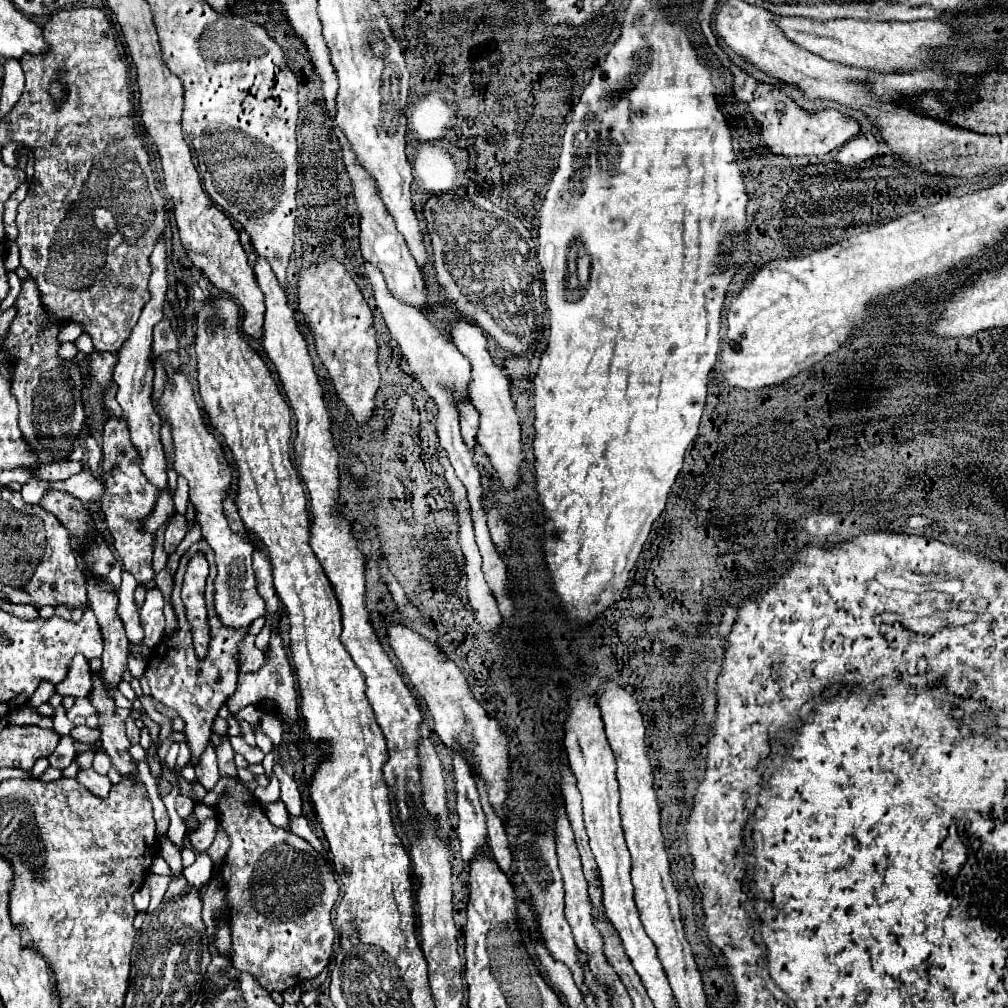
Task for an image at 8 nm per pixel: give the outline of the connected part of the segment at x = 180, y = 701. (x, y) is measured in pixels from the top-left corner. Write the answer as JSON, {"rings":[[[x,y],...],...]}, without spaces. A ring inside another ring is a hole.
{"rings":[[[203,539],[193,547],[197,547],[199,553],[209,557],[209,585],[205,589],[205,595],[207,595],[207,611],[209,611],[207,619],[211,623],[211,643],[209,643],[207,657],[197,659],[197,655],[193,651],[191,625],[187,623],[185,605],[181,601],[181,595],[179,595],[181,585],[183,585],[183,573],[185,573],[185,567],[189,563],[189,557],[191,557],[191,553],[187,551],[179,561],[179,569],[175,573],[175,591],[173,591],[173,607],[175,607],[175,615],[179,619],[179,629],[169,639],[161,639],[161,643],[155,647],[155,655],[151,657],[151,663],[147,665],[147,671],[145,671],[145,677],[147,677],[149,687],[151,687],[151,695],[155,697],[155,701],[161,701],[169,709],[177,711],[177,715],[185,721],[185,743],[191,751],[189,765],[199,763],[201,753],[207,749],[211,727],[213,727],[213,721],[217,717],[217,711],[221,709],[225,699],[229,695],[233,695],[233,691],[237,689],[237,675],[239,675],[237,643],[247,635],[247,629],[233,631],[233,629],[227,629],[221,625],[221,621],[213,609],[213,581],[217,575],[213,551]]]}

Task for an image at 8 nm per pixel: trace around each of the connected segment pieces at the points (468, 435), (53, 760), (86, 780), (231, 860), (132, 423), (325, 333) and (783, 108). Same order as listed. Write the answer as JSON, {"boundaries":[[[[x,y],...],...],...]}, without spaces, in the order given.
{"boundaries":[[[[467,399],[455,401],[455,405],[457,405],[457,413],[459,413],[459,423],[461,423],[461,435],[467,443],[467,447],[473,451],[475,435],[477,435],[477,429],[479,429],[479,415]]],[[[65,735],[65,737],[61,737],[55,753],[49,757],[50,766],[63,770],[73,762],[76,753],[77,751],[73,747],[73,737]]],[[[85,769],[85,771],[79,771],[77,777],[75,777],[85,789],[89,789],[93,795],[105,799],[109,795],[109,789],[111,789],[111,781],[107,775],[99,775],[95,773],[93,769]]],[[[241,781],[211,809],[231,839],[223,879],[231,905],[233,965],[251,973],[269,993],[315,979],[327,967],[335,939],[331,911],[339,885],[331,865],[305,839],[275,827]]],[[[163,237],[157,241],[155,251],[151,255],[151,279],[149,279],[149,293],[151,299],[149,303],[143,307],[143,313],[139,317],[139,323],[135,325],[131,337],[123,343],[123,347],[119,349],[119,363],[115,367],[113,379],[119,385],[117,391],[117,403],[123,409],[123,419],[129,425],[129,433],[131,433],[131,443],[137,449],[139,457],[141,457],[141,471],[143,475],[149,479],[149,483],[153,483],[157,487],[159,493],[163,493],[167,489],[167,459],[163,453],[163,445],[159,439],[159,429],[161,429],[161,419],[155,413],[153,405],[151,405],[151,387],[153,387],[153,363],[151,363],[151,341],[153,341],[153,325],[161,321],[163,317],[163,303],[167,292],[167,265],[165,265],[165,241]]],[[[325,259],[321,263],[313,263],[311,267],[303,269],[299,275],[299,311],[305,317],[305,325],[315,339],[315,349],[329,373],[333,387],[337,389],[339,399],[351,409],[357,423],[367,423],[371,419],[375,407],[375,395],[381,383],[381,375],[377,367],[377,341],[373,329],[373,313],[365,303],[359,287],[351,279],[349,271],[335,259]]],[[[729,59],[723,61],[727,69],[733,73],[731,91],[733,95],[743,101],[749,107],[749,113],[755,117],[757,125],[761,127],[763,135],[763,147],[773,155],[783,157],[801,157],[801,155],[825,155],[843,143],[847,143],[851,137],[859,133],[859,125],[855,119],[841,115],[835,109],[823,109],[807,113],[801,109],[791,97],[787,97],[781,89],[767,83],[757,83],[751,75],[747,75],[741,67],[733,65]]]]}

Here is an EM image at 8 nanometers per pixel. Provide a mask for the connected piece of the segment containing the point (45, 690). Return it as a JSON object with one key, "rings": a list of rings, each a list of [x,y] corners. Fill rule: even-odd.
{"rings":[[[43,681],[29,700],[29,706],[35,710],[39,705],[47,702],[54,693],[56,693],[54,685]]]}

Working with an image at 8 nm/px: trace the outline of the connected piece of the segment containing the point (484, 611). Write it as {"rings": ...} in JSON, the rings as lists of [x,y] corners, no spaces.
{"rings":[[[437,447],[439,449],[439,463],[443,465],[443,471],[445,471],[445,477],[447,477],[447,483],[451,487],[451,493],[453,493],[453,501],[457,503],[457,511],[459,511],[459,545],[463,549],[463,555],[465,555],[465,575],[467,575],[467,591],[469,591],[469,603],[471,607],[475,609],[475,617],[479,621],[481,627],[485,629],[493,629],[501,623],[501,617],[499,617],[499,609],[495,605],[495,599],[487,587],[487,581],[483,577],[483,571],[481,571],[481,555],[479,555],[479,549],[477,549],[477,543],[475,543],[475,535],[473,535],[473,525],[471,525],[471,511],[469,511],[469,503],[467,503],[467,491],[463,487],[463,483],[455,477],[455,471],[447,459],[447,453],[443,451],[443,447]]]}

